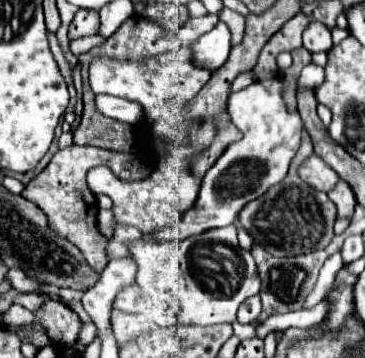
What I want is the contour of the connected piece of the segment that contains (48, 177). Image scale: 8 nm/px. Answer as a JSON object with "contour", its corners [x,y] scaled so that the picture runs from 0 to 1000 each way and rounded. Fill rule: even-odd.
{"contour":[[[192,405],[192,411],[164,416],[142,439],[137,461],[99,500],[88,500],[71,517],[71,528],[60,534],[60,550],[99,567],[110,578],[110,589],[132,606],[132,634],[153,656],[203,679],[225,701],[241,740],[258,746],[263,763],[274,763],[290,746],[290,735],[301,729],[296,707],[290,707],[296,668],[285,668],[285,656],[274,656],[274,645],[263,640],[268,578],[263,578],[252,534],[236,517],[236,483],[241,483],[247,466],[263,466],[263,461],[301,466],[329,500],[345,500],[345,506],[389,500],[400,489],[411,489],[411,478],[416,478],[416,455],[395,433],[301,427],[290,416],[268,416],[268,411],[252,411],[252,405],[225,405],[225,411]]]}

